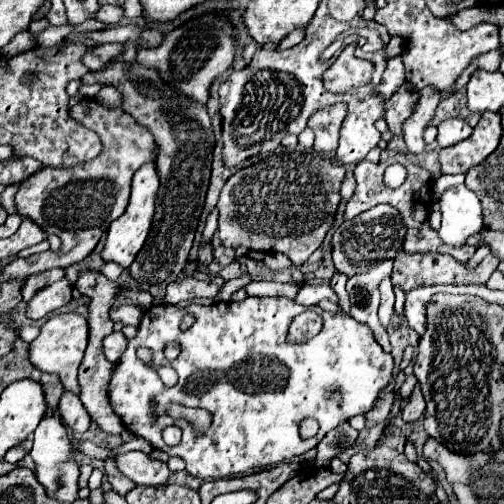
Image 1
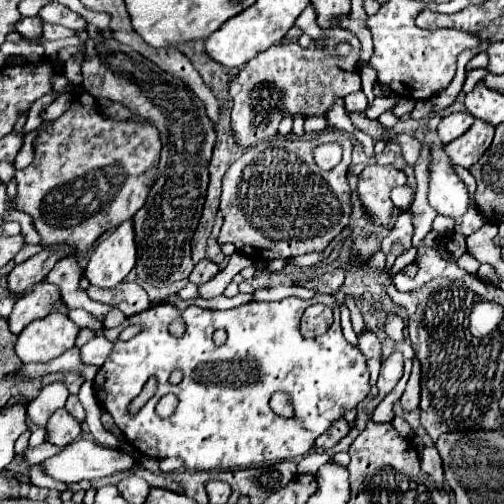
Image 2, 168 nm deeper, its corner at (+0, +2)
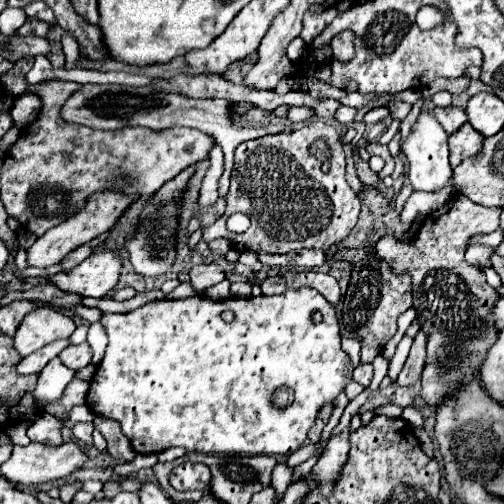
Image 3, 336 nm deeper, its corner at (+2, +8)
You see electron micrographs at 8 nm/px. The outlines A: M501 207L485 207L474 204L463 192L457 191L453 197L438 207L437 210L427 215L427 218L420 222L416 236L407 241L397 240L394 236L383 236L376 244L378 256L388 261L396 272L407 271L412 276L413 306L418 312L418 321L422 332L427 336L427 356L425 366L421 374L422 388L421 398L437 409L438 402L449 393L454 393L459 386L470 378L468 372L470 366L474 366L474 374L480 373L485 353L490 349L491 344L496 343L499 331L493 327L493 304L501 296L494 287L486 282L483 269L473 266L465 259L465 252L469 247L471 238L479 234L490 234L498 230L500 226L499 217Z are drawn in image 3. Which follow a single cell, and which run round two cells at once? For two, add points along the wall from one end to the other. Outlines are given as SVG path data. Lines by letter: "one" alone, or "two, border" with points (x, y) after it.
A: one

